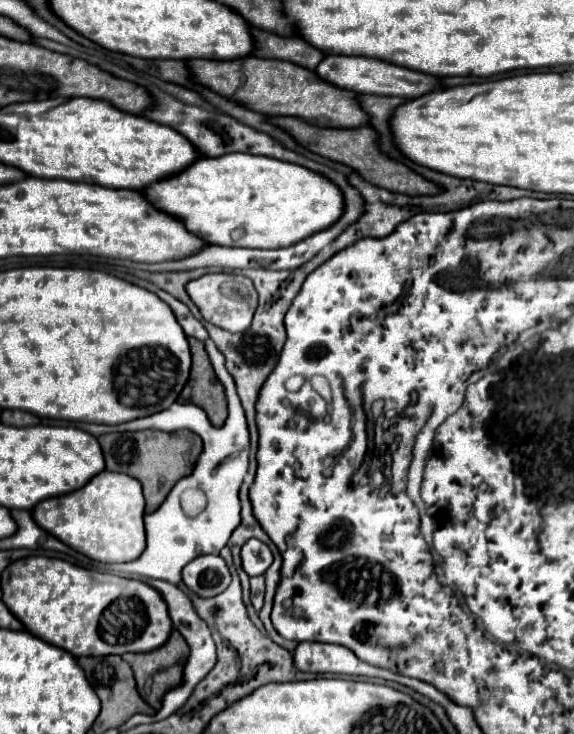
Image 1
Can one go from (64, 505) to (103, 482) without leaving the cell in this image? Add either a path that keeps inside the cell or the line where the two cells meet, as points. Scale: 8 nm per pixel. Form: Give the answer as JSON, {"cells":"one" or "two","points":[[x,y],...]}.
{"cells":"one","points":[[100,494]]}

